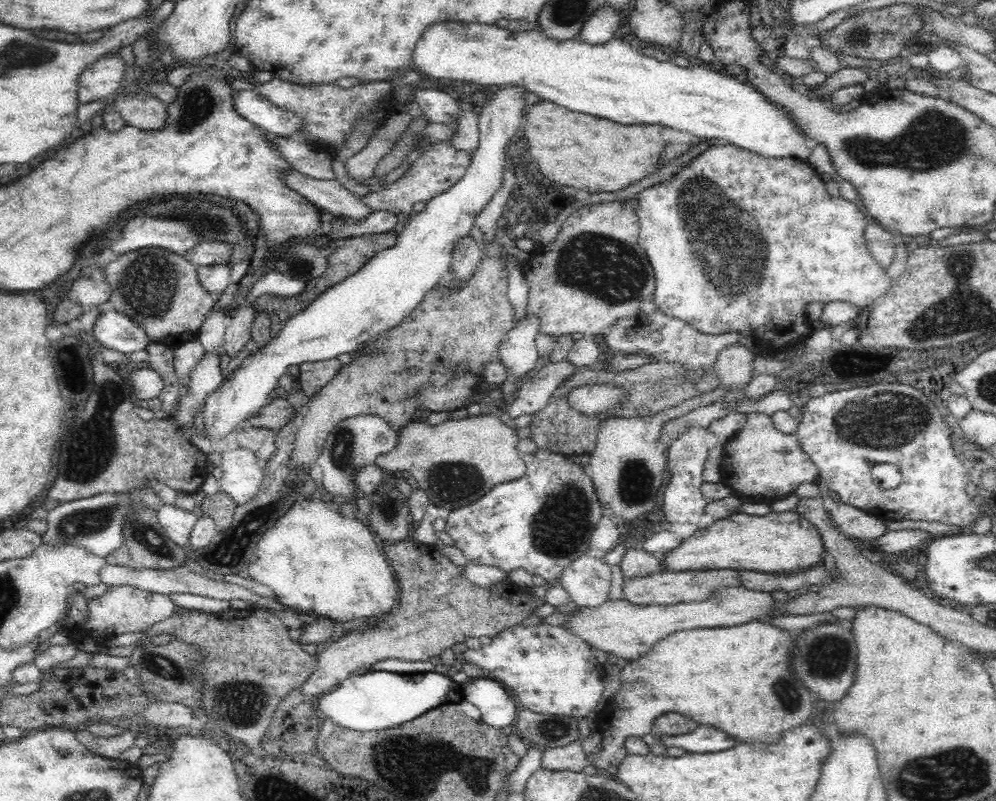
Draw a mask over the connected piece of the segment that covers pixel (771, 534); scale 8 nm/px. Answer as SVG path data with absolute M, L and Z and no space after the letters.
M736 511L715 521L705 529L698 529L684 539L678 548L663 559L668 570L746 570L774 576L798 576L825 568L824 558L829 552L825 537L817 523L801 511L770 511L764 516L748 515Z

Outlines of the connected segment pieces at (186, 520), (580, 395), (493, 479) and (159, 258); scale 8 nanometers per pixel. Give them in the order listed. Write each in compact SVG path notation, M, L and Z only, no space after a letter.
M162 505L157 519L166 536L178 547L190 549L190 537L198 516L172 505Z
M584 385L569 394L569 403L584 414L605 412L620 401L620 388L608 385Z
M476 415L465 419L447 420L438 425L426 426L426 422L408 423L399 436L397 445L389 452L374 458L372 464L394 476L404 471L417 480L417 485L428 494L444 514L453 510L465 509L485 497L495 486L512 482L526 474L526 463L522 460L517 447L519 438L516 432L493 415Z
M140 249L120 256L104 268L105 280L110 285L110 304L114 310L124 314L136 327L142 329L149 343L177 349L186 344L199 331L202 320L213 307L212 297L198 282L197 267L192 266L184 257L164 249Z

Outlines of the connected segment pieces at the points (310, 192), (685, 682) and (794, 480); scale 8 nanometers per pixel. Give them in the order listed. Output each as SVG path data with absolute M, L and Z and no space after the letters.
M300 171L289 174L289 185L325 213L350 222L368 220L376 212L357 194L342 187L335 178L316 180Z
M762 620L739 626L684 630L664 637L646 654L623 664L620 692L598 715L604 750L588 755L588 762L604 769L609 765L619 765L628 753L624 748L624 738L650 733L654 719L668 710L679 712L700 725L711 724L734 734L742 743L770 742L779 731L800 726L808 720L817 699L797 674L797 648L802 634L802 631L784 630Z
M770 411L747 414L744 426L734 438L723 445L721 474L720 481L730 487L737 496L768 504L796 492L796 488L806 482L819 484L821 478L820 469L809 454L802 450L797 431L784 434L778 430L770 421Z

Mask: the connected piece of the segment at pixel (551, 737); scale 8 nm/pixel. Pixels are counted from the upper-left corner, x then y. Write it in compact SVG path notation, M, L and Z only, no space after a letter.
M523 707L516 710L512 730L532 747L558 748L578 738L579 717L538 714Z

